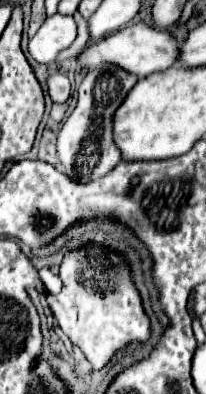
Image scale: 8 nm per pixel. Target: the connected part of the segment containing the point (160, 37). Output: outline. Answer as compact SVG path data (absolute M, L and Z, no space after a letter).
M136 22L136 24L126 26L124 30L110 34L108 38L100 40L98 44L88 46L82 52L78 62L88 70L96 68L104 62L110 62L110 64L118 64L120 68L124 68L140 78L146 78L152 72L160 72L160 70L166 70L172 64L176 64L176 50L180 50L180 48L176 46L176 38L168 30L156 30L154 26L150 26L146 22Z

